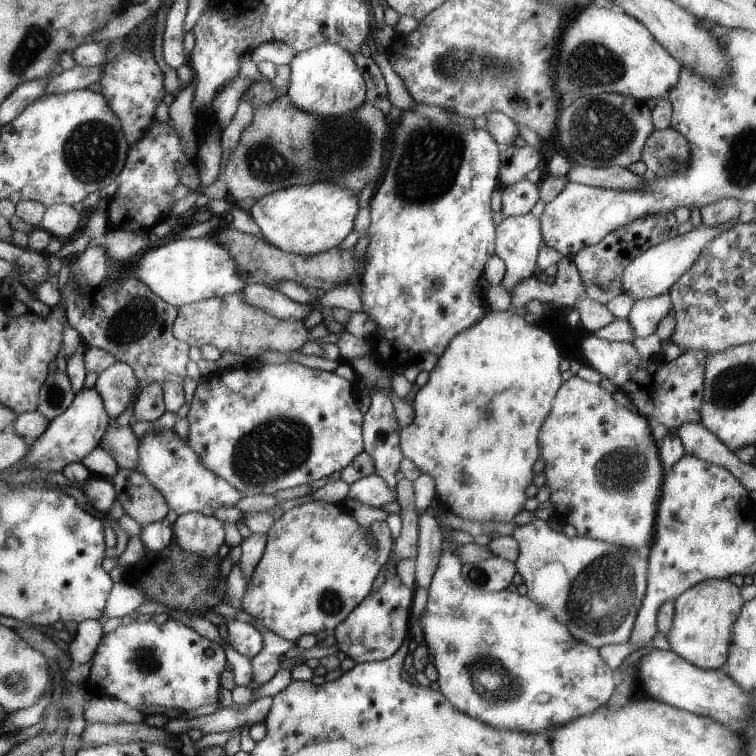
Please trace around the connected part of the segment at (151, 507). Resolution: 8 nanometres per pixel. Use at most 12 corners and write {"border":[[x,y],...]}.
{"border":[[120,467],[110,482],[116,500],[141,527],[171,510],[136,469]]}

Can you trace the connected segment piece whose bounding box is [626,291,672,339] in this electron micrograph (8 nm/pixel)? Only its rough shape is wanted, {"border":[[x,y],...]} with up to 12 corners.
{"border":[[669,292],[636,301],[632,339],[655,333],[672,310]]}

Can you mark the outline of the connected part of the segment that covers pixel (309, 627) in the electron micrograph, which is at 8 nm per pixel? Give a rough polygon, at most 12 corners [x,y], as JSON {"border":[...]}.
{"border":[[336,503],[284,512],[242,610],[290,642],[335,630],[390,560]]}

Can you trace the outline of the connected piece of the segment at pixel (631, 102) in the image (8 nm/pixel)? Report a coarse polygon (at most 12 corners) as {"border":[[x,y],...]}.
{"border":[[603,93],[562,110],[573,164],[627,168],[654,130],[646,101]]}

